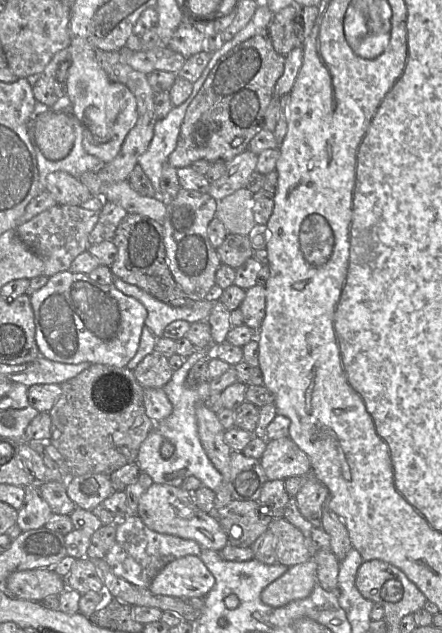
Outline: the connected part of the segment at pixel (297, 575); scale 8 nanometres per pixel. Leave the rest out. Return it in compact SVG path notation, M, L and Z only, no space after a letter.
M311 558L289 567L282 576L262 591L261 600L274 608L283 607L290 602L308 597L316 584L317 563Z

